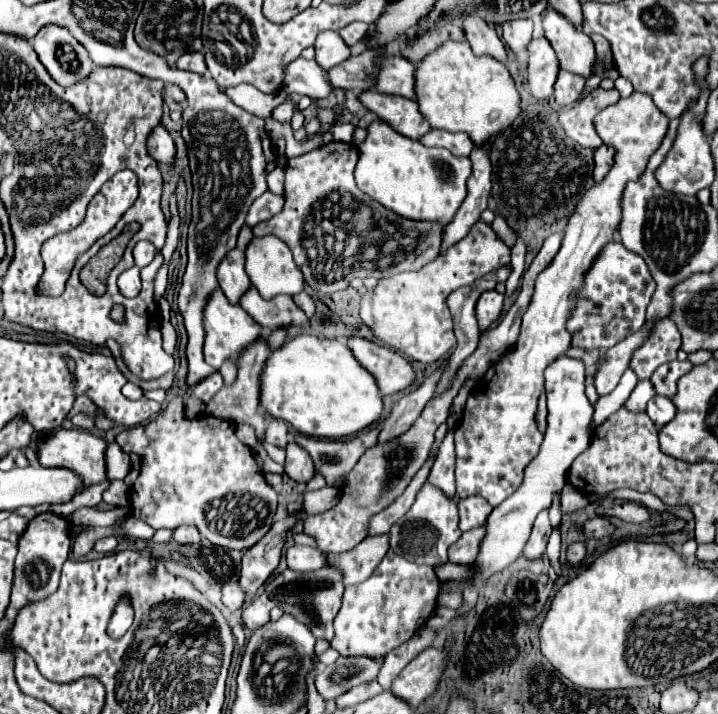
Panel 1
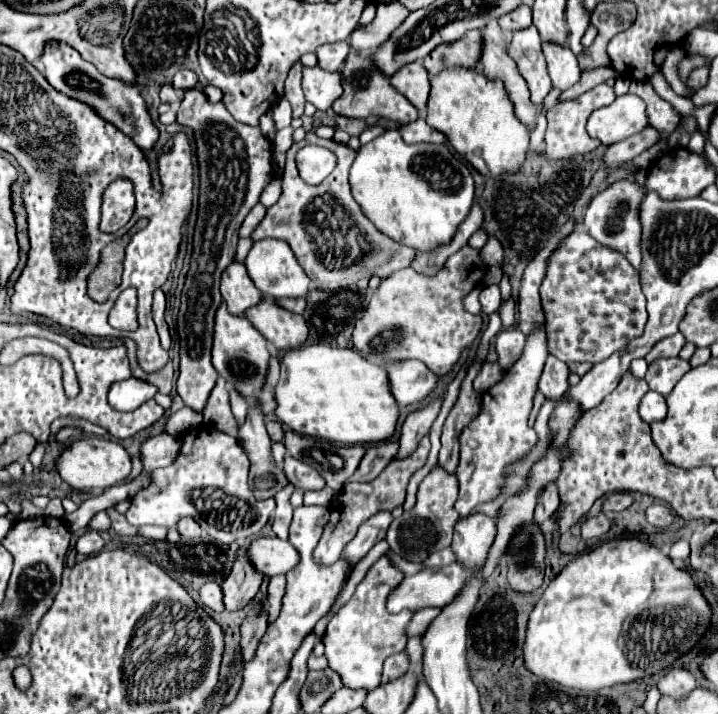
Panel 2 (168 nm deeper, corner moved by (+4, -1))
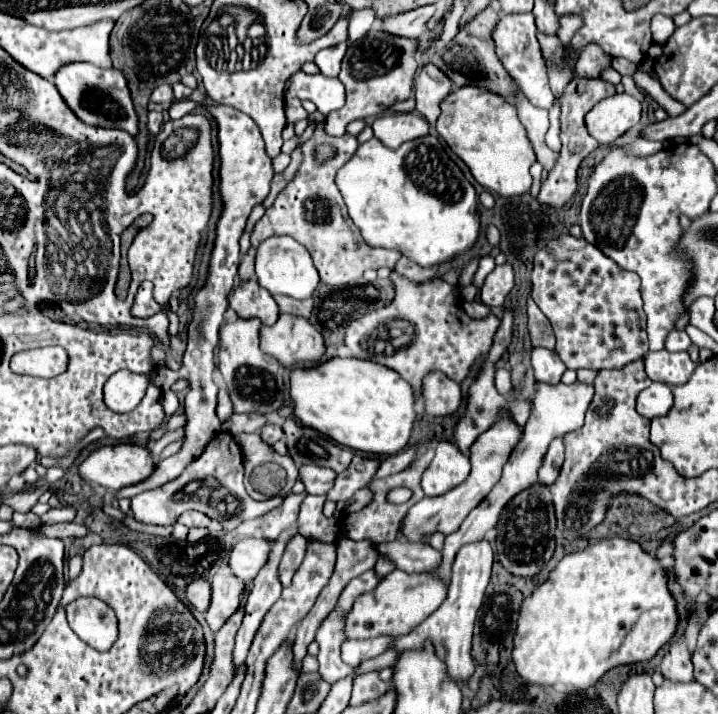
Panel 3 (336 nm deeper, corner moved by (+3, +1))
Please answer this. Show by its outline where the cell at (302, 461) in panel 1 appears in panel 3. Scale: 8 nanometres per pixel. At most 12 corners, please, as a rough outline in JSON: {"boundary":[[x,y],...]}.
{"boundary":[[303,465],[299,477],[309,495],[327,495],[335,483],[333,469]]}

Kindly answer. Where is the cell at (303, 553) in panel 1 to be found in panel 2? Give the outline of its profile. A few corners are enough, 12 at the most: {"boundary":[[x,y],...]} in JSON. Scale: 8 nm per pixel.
{"boundary":[[278,537],[252,543],[248,557],[264,575],[286,575],[300,553]]}

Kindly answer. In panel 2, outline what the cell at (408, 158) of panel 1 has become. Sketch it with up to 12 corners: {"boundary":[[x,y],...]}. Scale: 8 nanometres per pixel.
{"boundary":[[388,129],[350,189],[384,235],[448,243],[474,179],[448,145]]}

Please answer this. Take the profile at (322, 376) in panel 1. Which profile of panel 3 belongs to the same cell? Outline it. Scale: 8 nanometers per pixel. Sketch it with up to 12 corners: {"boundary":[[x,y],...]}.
{"boundary":[[373,361],[291,373],[297,419],[369,455],[401,453],[415,391]]}

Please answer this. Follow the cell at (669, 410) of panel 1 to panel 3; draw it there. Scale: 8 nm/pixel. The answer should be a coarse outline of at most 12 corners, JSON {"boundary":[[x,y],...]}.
{"boundary":[[653,383],[637,397],[637,413],[647,419],[669,413],[671,387]]}

